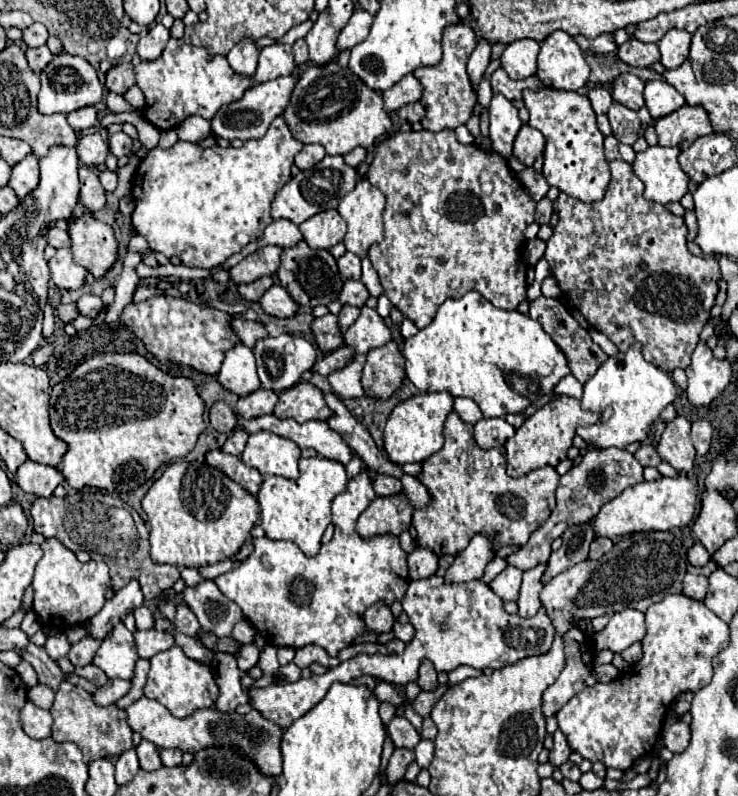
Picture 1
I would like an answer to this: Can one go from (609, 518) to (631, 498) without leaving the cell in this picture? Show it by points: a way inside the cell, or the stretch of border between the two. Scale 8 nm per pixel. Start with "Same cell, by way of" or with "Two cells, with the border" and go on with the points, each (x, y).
Same cell, by way of (621, 507)

